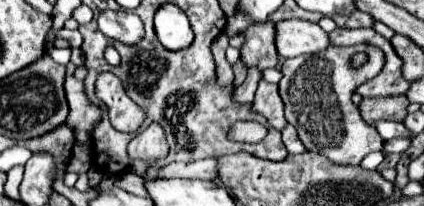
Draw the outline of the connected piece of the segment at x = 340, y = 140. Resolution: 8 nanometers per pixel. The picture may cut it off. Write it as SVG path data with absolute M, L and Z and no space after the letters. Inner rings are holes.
M371 44L355 46L329 46L319 54L303 54L283 62L283 78L279 82L279 96L285 104L285 118L295 126L299 140L309 152L327 156L333 164L351 164L357 166L369 152L383 148L383 138L375 128L367 126L351 102L355 88L371 78L375 78L385 64L385 56L379 48ZM355 52L365 52L369 62L361 68L351 68L349 58Z

